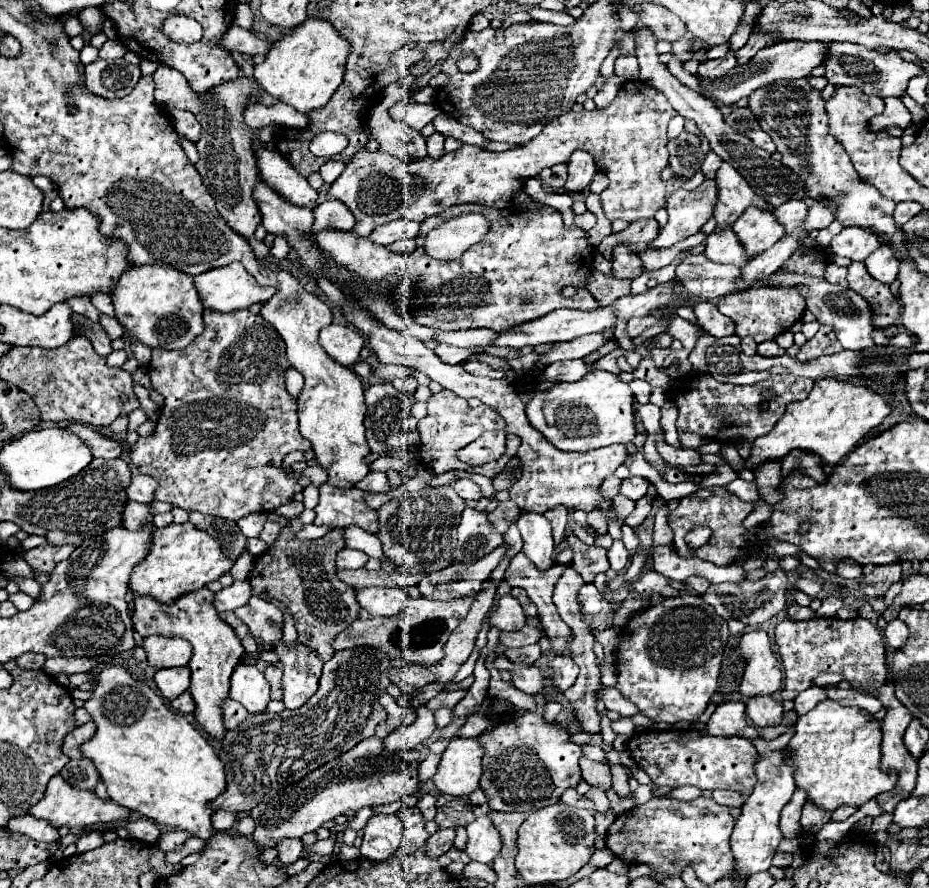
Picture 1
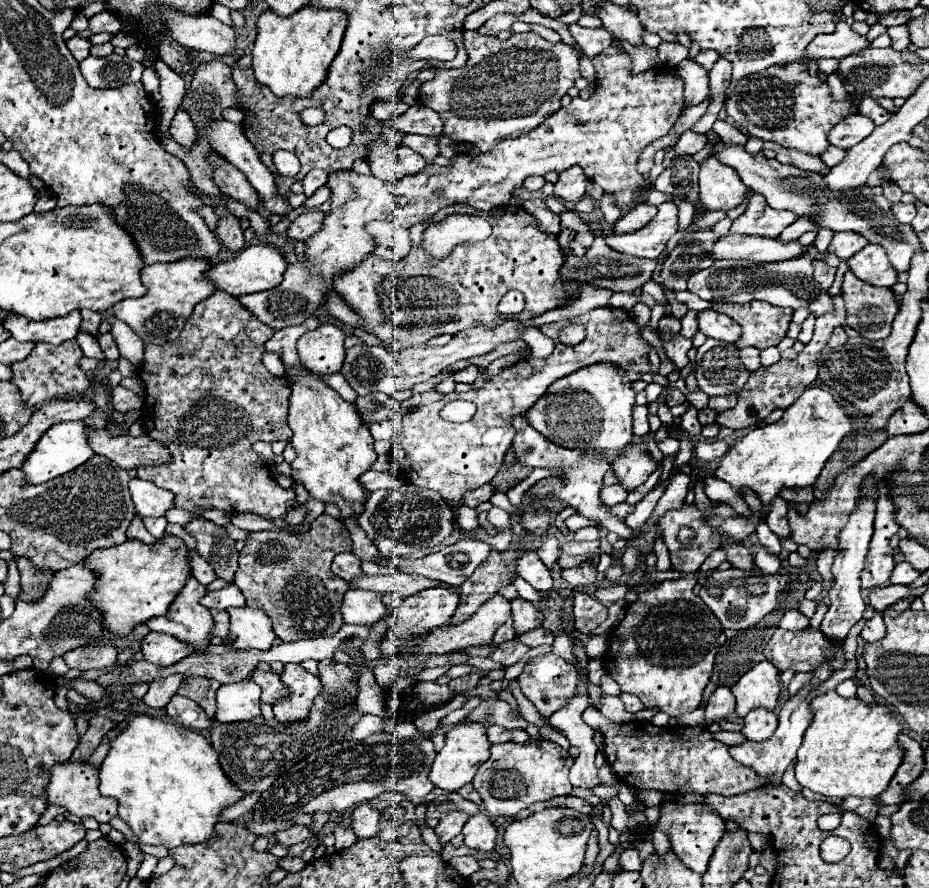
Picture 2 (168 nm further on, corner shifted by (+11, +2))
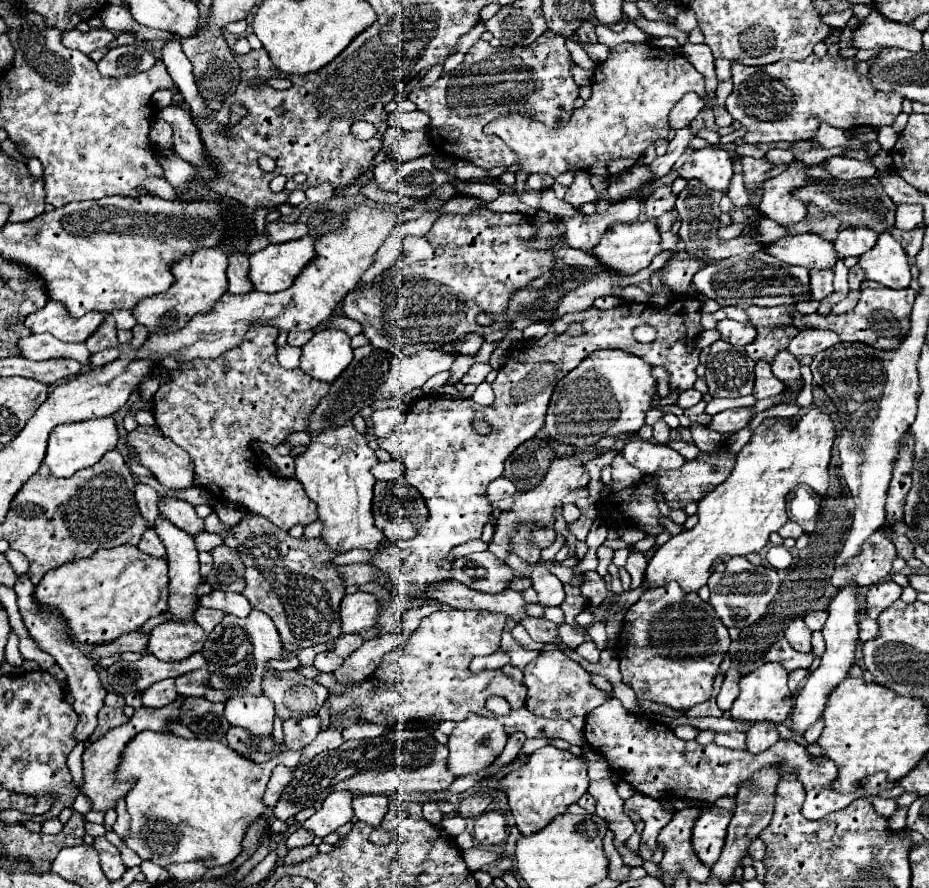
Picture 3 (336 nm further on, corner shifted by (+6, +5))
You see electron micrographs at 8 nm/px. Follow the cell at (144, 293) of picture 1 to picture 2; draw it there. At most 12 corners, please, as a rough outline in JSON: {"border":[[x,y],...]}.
{"border":[[207,260],[151,264],[111,312],[145,344],[179,338],[215,288]]}

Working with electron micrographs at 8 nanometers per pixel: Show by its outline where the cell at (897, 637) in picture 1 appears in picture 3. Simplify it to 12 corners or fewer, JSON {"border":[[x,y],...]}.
{"border":[[874,619],[858,623],[858,639],[866,643],[878,633]]}

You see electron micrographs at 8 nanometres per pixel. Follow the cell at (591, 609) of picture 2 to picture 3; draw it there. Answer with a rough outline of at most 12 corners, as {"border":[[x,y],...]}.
{"border":[[602,621],[590,627],[590,637],[596,647],[606,649],[608,635]]}

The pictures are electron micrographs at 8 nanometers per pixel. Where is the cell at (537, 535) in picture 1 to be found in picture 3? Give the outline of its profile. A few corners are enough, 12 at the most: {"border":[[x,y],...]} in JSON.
{"border":[[542,561],[532,565],[532,587],[542,607],[560,607],[562,581]]}

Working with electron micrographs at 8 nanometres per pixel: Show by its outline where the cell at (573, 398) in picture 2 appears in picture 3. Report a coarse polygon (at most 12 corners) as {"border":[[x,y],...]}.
{"border":[[590,353],[554,389],[544,433],[580,449],[636,433],[652,365]]}

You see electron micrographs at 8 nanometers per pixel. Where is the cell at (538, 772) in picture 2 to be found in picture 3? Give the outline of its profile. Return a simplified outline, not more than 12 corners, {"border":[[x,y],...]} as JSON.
{"border":[[546,745],[500,783],[520,835],[588,791],[586,765]]}

